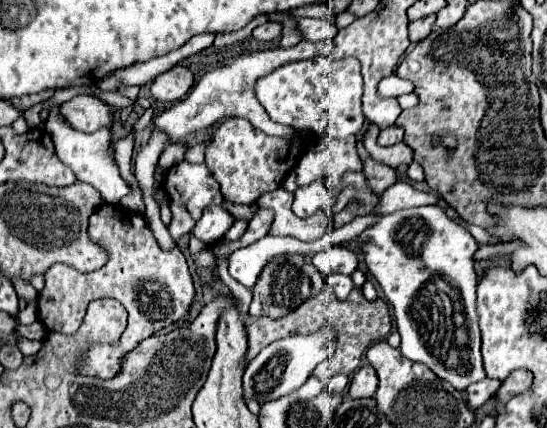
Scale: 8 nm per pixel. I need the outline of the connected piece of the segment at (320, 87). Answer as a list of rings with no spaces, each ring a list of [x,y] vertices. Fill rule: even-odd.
[[[325,56],[283,64],[255,84],[257,100],[273,122],[331,138],[347,138],[363,128],[361,92],[363,78],[359,62],[351,62],[351,58],[331,60]]]

